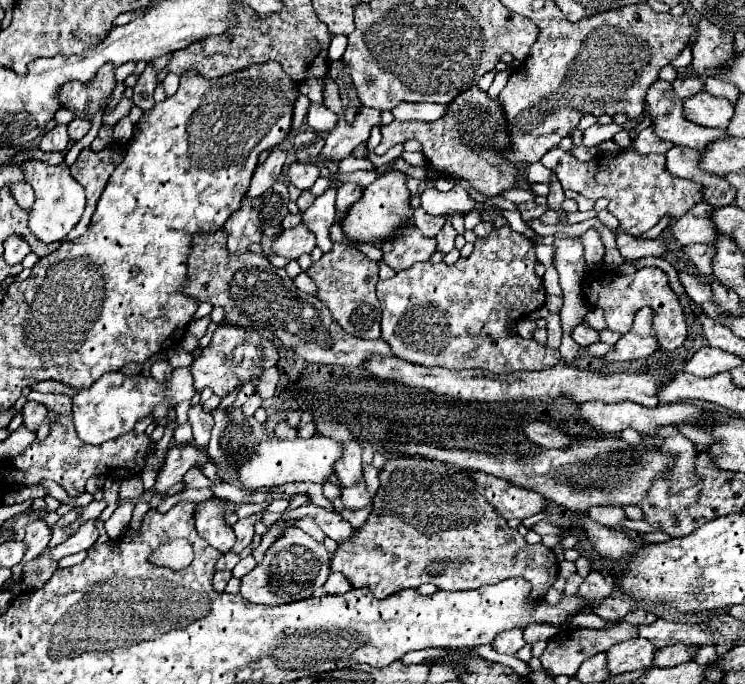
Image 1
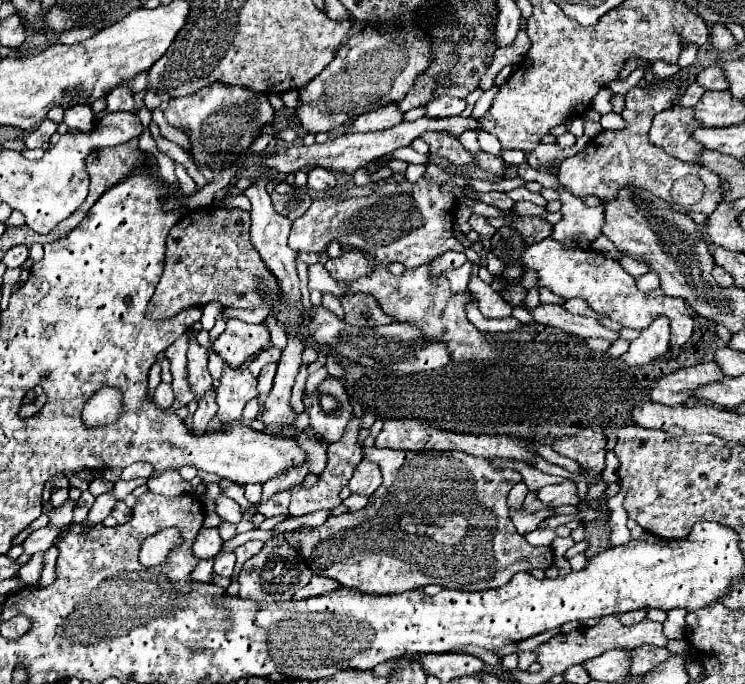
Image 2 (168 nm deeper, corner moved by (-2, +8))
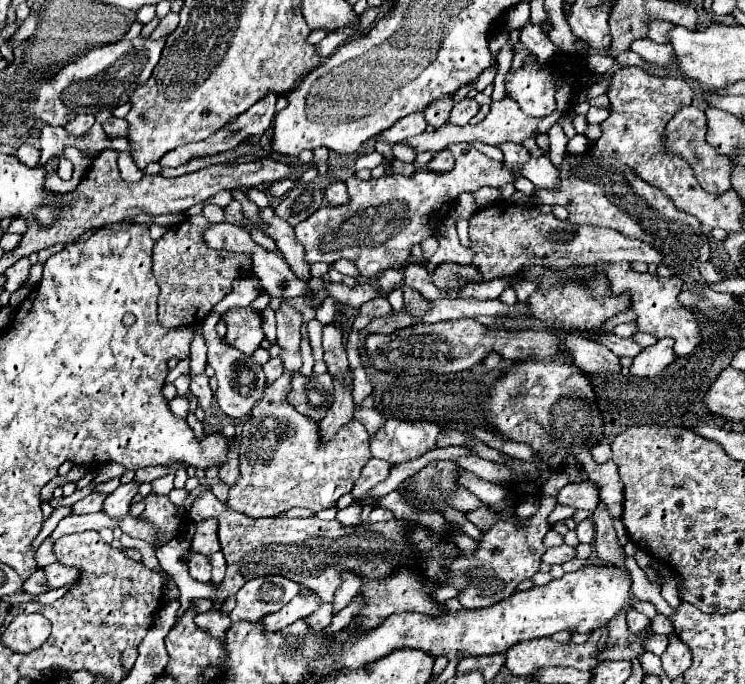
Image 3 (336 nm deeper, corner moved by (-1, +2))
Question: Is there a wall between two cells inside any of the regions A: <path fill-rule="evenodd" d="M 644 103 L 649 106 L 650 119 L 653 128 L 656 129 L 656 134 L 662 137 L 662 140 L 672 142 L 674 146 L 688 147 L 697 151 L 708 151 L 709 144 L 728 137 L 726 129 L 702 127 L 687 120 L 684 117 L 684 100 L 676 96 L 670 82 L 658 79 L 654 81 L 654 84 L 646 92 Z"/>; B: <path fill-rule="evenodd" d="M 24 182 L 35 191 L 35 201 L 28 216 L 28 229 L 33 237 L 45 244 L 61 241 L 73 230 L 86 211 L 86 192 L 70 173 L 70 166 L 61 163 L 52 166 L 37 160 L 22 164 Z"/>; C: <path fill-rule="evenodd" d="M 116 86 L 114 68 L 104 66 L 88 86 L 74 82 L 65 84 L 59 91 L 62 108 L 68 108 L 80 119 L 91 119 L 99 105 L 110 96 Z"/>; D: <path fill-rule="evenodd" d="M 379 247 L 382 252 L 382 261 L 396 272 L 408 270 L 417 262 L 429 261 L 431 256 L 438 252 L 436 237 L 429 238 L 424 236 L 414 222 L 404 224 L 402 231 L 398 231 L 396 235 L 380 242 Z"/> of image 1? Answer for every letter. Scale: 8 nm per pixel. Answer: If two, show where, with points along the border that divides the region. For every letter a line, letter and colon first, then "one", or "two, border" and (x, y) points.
A: one
B: one
C: one
D: one

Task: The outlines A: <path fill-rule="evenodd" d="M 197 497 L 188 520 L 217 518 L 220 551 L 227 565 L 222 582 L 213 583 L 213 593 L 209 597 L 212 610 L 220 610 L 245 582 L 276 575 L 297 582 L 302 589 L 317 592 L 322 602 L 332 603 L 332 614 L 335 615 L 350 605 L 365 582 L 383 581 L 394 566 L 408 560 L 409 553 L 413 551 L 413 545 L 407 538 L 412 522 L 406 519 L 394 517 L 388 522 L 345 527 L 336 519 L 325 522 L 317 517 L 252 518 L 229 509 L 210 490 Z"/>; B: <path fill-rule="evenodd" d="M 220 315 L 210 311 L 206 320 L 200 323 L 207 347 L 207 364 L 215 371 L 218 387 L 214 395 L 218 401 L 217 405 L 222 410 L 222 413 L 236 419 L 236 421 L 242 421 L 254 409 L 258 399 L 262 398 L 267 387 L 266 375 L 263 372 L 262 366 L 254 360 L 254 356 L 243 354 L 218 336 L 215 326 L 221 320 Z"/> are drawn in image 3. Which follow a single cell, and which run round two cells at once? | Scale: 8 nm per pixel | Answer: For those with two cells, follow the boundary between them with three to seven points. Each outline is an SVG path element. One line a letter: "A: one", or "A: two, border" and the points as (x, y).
A: two, border (365, 581), (355, 572), (344, 571), (340, 575), (340, 584), (333, 594), (332, 602)
B: one

